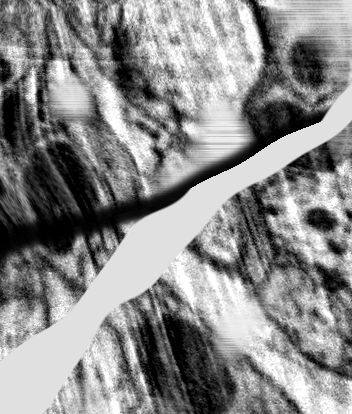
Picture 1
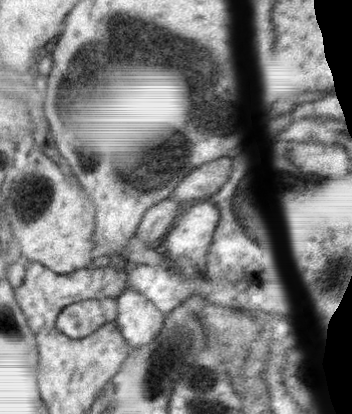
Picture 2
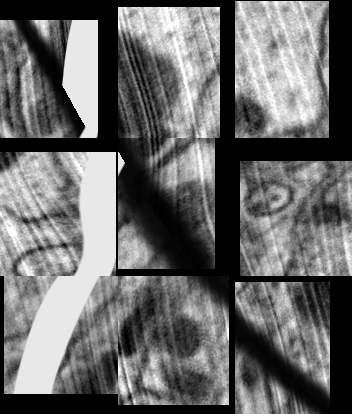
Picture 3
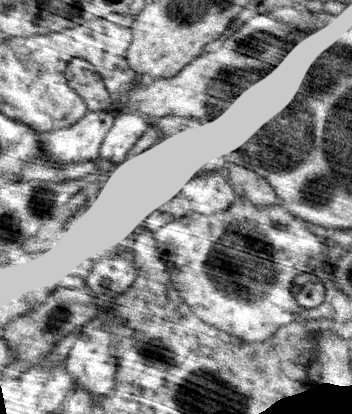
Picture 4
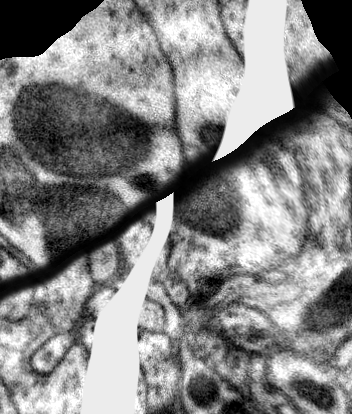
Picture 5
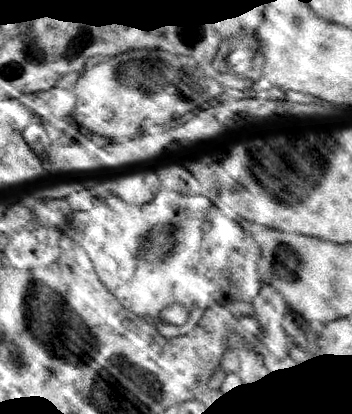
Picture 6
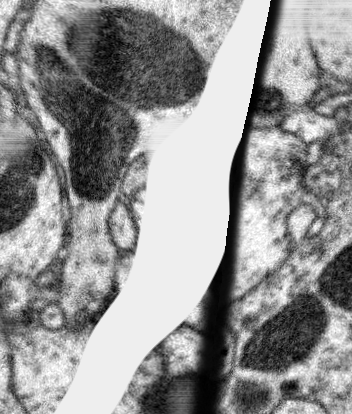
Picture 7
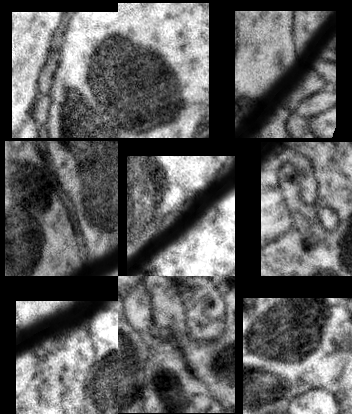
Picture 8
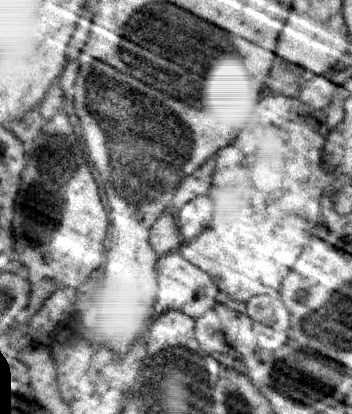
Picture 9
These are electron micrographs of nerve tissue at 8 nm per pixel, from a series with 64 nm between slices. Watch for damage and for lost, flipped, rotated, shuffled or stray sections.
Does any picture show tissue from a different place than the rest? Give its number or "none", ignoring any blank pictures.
1

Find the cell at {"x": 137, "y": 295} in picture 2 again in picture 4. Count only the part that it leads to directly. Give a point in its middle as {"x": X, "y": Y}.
{"x": 80, "y": 142}

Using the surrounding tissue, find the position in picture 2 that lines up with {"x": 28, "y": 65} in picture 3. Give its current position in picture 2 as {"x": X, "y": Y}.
{"x": 50, "y": 103}

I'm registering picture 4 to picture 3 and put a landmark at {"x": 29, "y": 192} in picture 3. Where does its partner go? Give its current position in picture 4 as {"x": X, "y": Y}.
{"x": 157, "y": 54}

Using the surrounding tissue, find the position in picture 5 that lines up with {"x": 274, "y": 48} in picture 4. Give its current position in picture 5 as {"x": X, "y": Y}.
{"x": 23, "y": 211}

